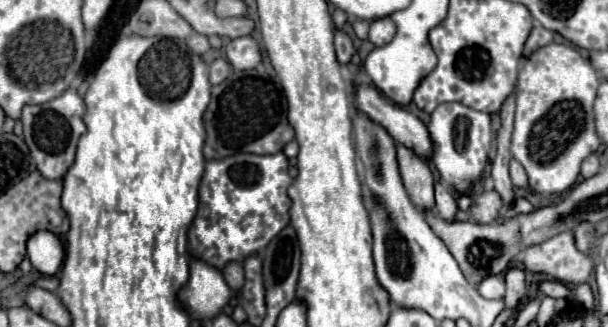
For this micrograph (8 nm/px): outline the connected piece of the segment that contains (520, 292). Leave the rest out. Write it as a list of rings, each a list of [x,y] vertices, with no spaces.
[[[510,267],[506,271],[506,307],[514,309],[516,303],[526,295],[526,285],[524,285],[524,269],[520,267]]]

